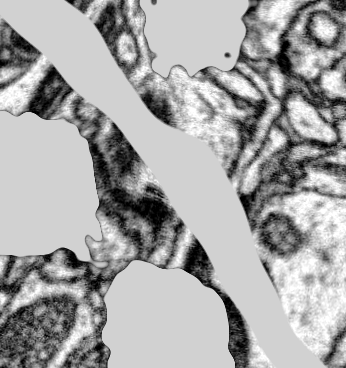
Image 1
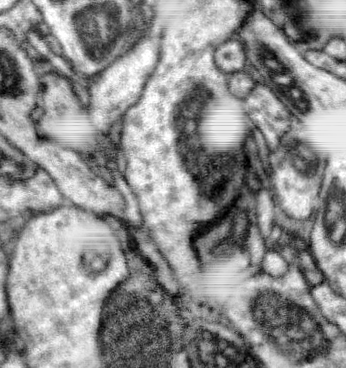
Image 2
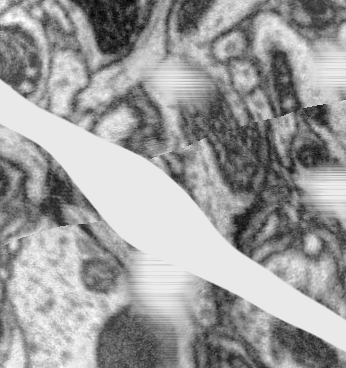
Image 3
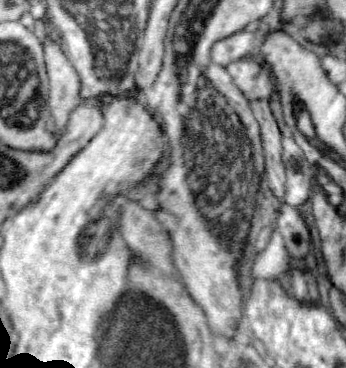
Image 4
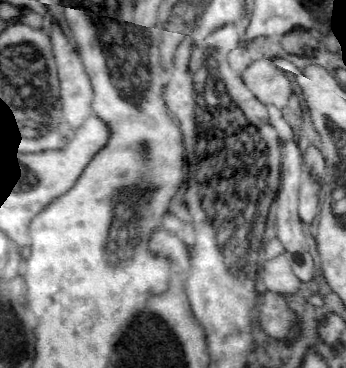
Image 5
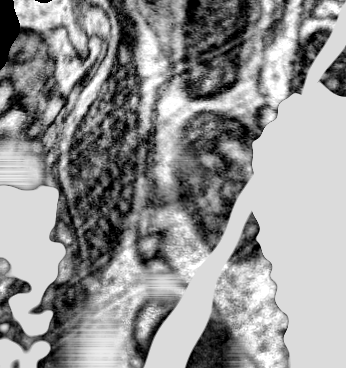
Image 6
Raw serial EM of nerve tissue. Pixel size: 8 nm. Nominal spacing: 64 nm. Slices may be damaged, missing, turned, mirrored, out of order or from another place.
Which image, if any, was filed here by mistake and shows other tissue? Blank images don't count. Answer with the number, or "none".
none

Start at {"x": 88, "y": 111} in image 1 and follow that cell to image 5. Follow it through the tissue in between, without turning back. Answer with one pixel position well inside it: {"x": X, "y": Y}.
{"x": 271, "y": 85}

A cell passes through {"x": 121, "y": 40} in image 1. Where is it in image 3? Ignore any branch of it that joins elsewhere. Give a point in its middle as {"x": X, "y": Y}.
{"x": 232, "y": 45}

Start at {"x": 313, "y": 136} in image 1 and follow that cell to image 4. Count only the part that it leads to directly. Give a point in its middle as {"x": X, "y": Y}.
{"x": 64, "y": 87}

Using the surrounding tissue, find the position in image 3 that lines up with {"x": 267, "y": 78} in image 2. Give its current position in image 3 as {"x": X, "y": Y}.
{"x": 265, "y": 73}

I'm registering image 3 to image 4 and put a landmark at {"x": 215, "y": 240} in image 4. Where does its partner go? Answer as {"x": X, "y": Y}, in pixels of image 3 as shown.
{"x": 239, "y": 217}

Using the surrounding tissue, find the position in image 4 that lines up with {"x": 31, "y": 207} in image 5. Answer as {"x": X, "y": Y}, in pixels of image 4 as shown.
{"x": 8, "y": 205}

